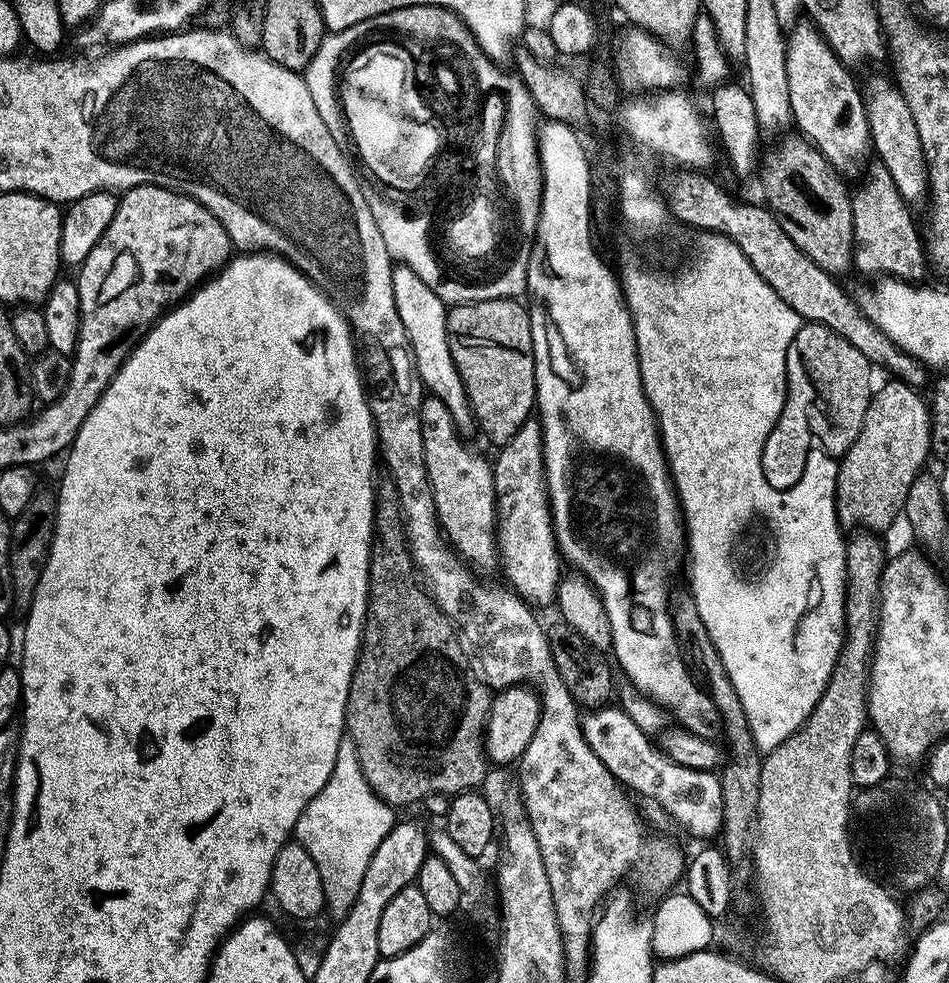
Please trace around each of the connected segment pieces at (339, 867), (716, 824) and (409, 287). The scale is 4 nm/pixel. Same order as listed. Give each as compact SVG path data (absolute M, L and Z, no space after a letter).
M344 735L339 742L334 768L331 770L326 786L306 804L295 824L293 832L295 841L300 843L318 866L329 913L332 912L340 920L345 917L355 900L369 860L396 823L396 817L390 808L392 806L382 796L381 798L379 796L381 795L370 787L361 772L353 740L348 735Z
M610 707L585 711L580 728L587 744L617 783L646 798L653 797L690 835L696 838L717 837L723 829L724 817L719 775L674 763L653 741L650 742L651 737L637 726L623 707Z
M393 267L392 285L394 286L394 306L398 306L398 318L402 318L406 338L410 338L419 383L447 406L450 410L450 418L454 418L461 433L468 434L468 431L473 431L474 428L472 407L468 404L464 383L454 366L454 358L450 354L448 345L449 305L444 304L422 278L408 267Z

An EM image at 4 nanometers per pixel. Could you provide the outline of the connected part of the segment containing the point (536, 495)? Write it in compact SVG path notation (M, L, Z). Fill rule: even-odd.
M530 418L504 444L499 445L496 460L491 461L496 491L496 550L498 564L504 568L511 591L529 605L551 605L561 582L562 557L552 529L552 511L548 505L548 487L544 481L544 447L540 421Z

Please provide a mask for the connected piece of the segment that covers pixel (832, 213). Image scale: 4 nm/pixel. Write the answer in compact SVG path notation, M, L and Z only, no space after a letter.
M788 136L768 157L763 157L760 172L760 188L764 191L766 207L776 215L776 220L790 234L790 242L802 250L814 263L827 265L829 269L844 268L852 260L853 245L853 206L851 191L835 168L832 168L821 152L808 143L803 136Z

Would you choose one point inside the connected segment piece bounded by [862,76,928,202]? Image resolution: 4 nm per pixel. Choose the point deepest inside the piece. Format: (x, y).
(895, 141)

